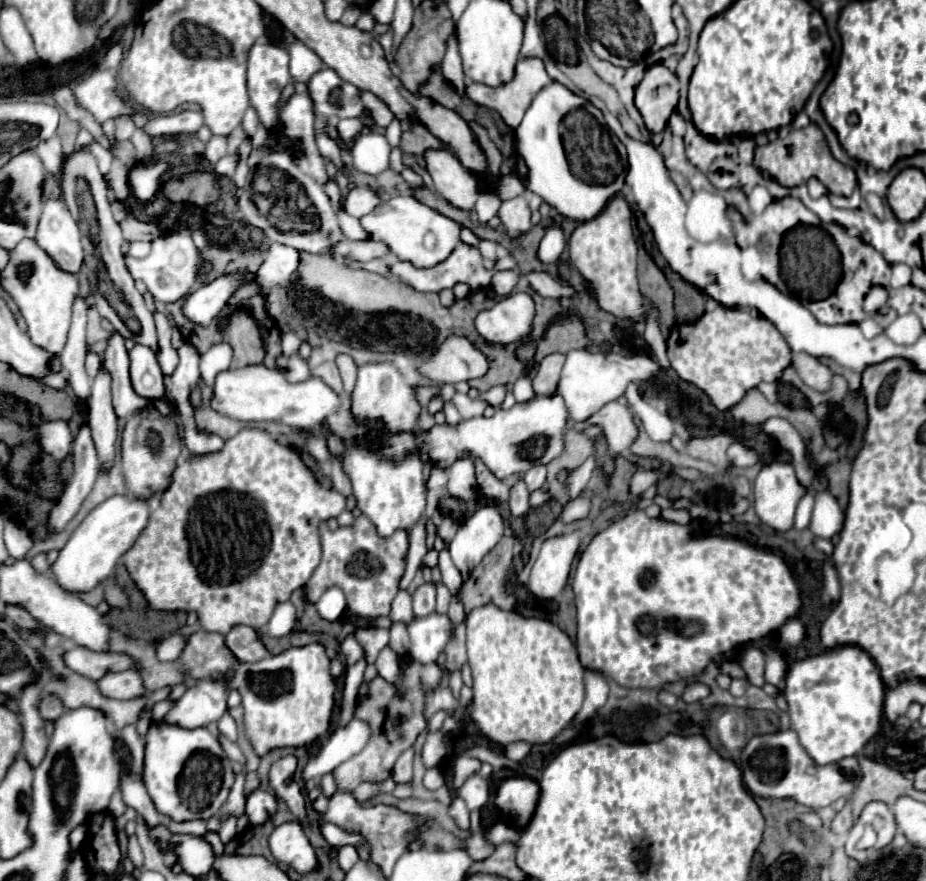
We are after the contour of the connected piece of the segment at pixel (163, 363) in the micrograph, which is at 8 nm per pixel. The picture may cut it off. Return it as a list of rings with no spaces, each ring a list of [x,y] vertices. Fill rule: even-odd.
[[[156,312],[154,320],[156,320],[156,328],[158,328],[158,354],[156,354],[158,364],[160,364],[162,372],[166,376],[170,376],[178,366],[178,352],[172,348],[174,326],[170,324],[170,320],[162,312]]]

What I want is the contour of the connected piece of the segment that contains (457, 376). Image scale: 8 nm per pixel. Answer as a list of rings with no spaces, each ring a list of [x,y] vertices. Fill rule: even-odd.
[[[448,336],[442,348],[418,364],[418,372],[436,384],[480,378],[488,370],[486,356],[464,336]]]

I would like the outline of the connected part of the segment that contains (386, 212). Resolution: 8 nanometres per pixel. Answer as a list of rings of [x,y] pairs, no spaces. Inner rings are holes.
[[[414,196],[386,198],[370,214],[360,218],[360,222],[372,240],[386,242],[396,258],[410,260],[416,268],[430,268],[446,260],[460,238],[460,228],[454,220],[420,204]]]

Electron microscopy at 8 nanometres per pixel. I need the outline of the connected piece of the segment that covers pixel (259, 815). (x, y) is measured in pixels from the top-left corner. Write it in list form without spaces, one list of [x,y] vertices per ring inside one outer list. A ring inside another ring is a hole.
[[[254,790],[246,796],[246,816],[250,824],[264,824],[276,812],[276,796],[264,790]]]

